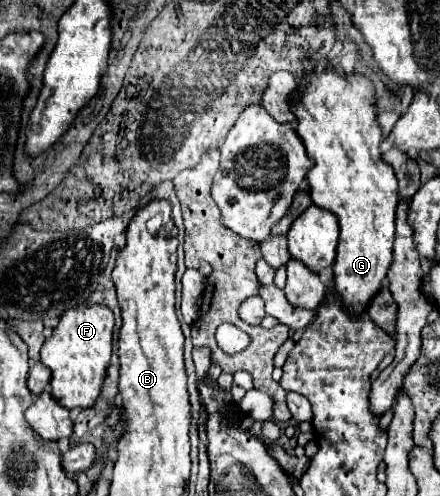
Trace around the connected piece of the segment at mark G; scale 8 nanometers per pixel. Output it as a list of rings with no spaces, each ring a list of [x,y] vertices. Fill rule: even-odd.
[[[304,62],[306,66],[306,82],[308,86],[300,84],[300,94],[294,98],[292,110],[296,110],[298,118],[298,136],[302,138],[306,152],[314,166],[308,172],[308,184],[310,184],[310,196],[312,202],[324,210],[330,210],[340,224],[340,240],[334,260],[334,290],[342,300],[344,310],[348,310],[354,316],[362,316],[368,310],[368,304],[372,298],[380,292],[382,280],[386,278],[386,272],[392,262],[392,244],[394,244],[394,218],[396,218],[396,206],[400,202],[398,198],[398,182],[394,176],[394,170],[382,160],[380,156],[380,140],[382,132],[376,124],[376,112],[374,112],[374,88],[370,80],[362,76],[338,76],[332,68],[324,70],[320,76],[314,76],[314,66],[310,62]]]

